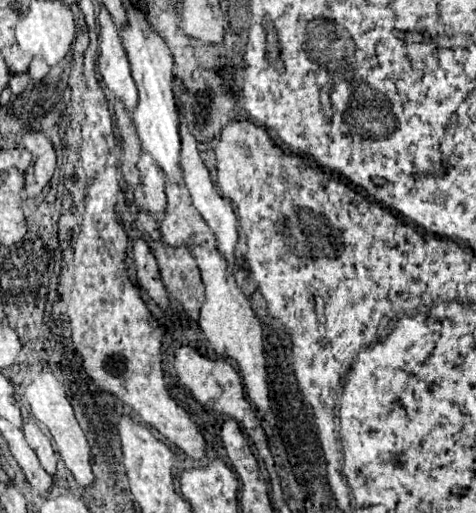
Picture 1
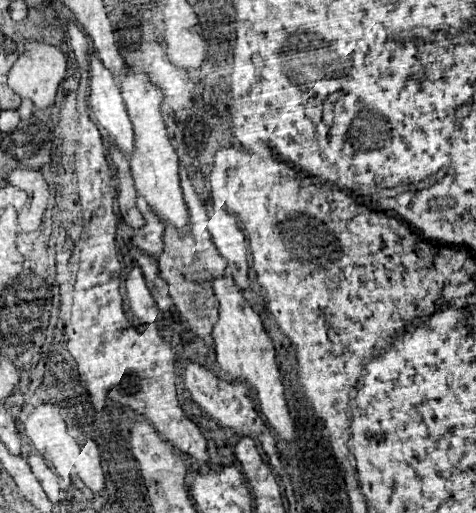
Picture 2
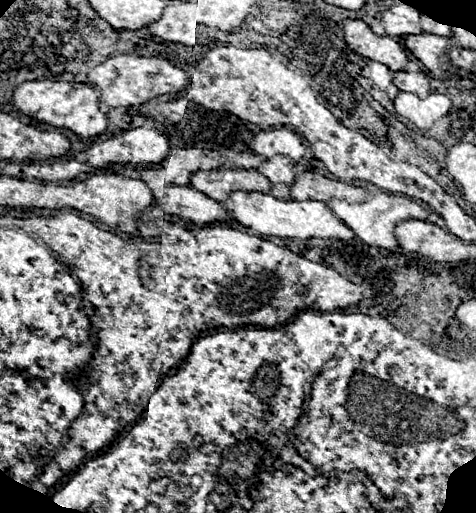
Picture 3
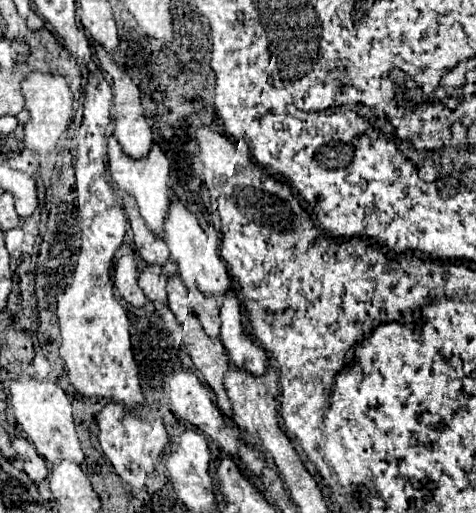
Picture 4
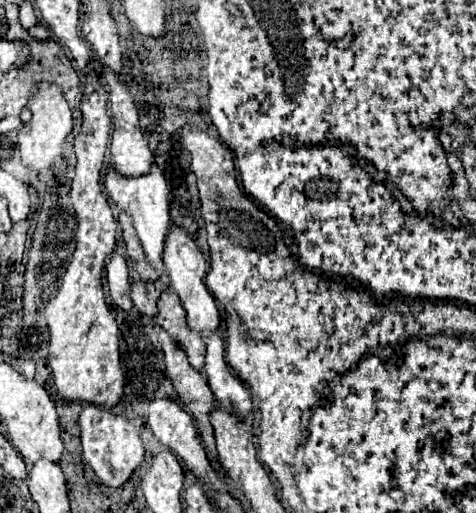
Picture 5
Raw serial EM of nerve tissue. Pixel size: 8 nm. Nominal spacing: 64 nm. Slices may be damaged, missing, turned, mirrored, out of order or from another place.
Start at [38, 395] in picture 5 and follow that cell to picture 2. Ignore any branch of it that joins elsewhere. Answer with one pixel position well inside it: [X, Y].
[52, 439]

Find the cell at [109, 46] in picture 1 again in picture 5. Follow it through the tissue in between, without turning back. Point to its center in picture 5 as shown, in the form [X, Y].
[146, 198]

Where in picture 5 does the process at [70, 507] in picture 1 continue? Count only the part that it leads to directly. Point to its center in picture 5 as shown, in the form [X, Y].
[48, 487]

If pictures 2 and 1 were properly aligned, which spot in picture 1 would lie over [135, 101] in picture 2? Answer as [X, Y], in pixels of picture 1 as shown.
[143, 70]

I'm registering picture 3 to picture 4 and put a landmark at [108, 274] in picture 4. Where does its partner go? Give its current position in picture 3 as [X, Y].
[302, 133]

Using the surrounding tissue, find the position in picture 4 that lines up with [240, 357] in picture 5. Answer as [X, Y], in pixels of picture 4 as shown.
[256, 329]

